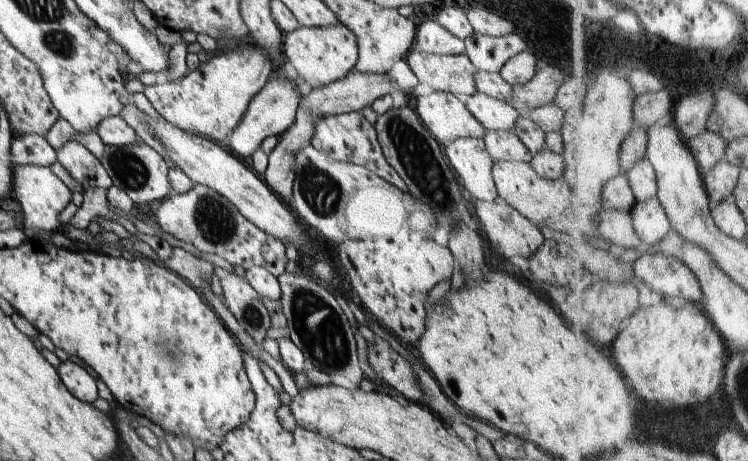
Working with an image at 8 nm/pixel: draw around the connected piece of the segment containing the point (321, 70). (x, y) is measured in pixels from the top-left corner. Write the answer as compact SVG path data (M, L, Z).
M341 23L324 28L300 28L286 34L282 49L290 69L308 90L322 88L346 77L356 67L359 60L359 47L356 36Z

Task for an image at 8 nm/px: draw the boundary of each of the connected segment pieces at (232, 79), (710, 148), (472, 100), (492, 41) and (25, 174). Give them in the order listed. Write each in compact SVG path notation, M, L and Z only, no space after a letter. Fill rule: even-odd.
M258 45L234 46L214 54L205 65L182 79L146 86L144 96L169 124L210 141L222 142L238 127L253 97L273 75L273 62Z
M708 130L698 138L687 142L698 158L700 164L707 170L714 169L722 160L727 159L730 142L720 134Z
M476 94L464 99L468 111L478 120L485 131L514 129L519 113L510 103L494 99L486 94Z
M473 33L465 41L465 54L477 70L499 73L511 57L528 50L518 34L490 37Z
M16 165L14 169L14 189L13 197L20 203L22 207L21 213L25 218L25 228L23 230L26 237L32 237L36 232L40 232L40 228L50 228L56 231L60 227L57 216L72 201L73 193L70 188L52 174L50 167L36 165Z

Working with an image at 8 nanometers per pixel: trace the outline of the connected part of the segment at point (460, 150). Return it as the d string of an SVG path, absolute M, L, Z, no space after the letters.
M458 138L445 147L451 169L458 174L458 180L466 188L468 196L474 196L477 201L494 201L498 196L492 178L494 161L483 140Z

